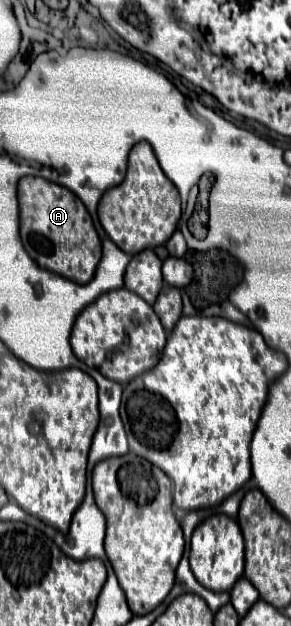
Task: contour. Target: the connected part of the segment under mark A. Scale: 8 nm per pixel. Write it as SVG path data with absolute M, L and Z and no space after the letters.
M23 176L17 188L21 240L27 254L45 270L87 284L101 260L101 242L85 204L67 188L37 176Z

